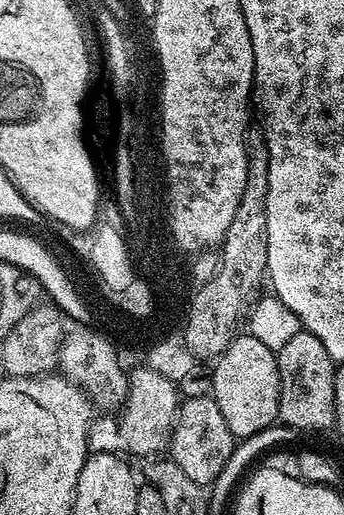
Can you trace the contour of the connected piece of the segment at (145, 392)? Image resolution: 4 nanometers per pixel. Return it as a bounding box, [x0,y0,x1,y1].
[86,365,180,457]

